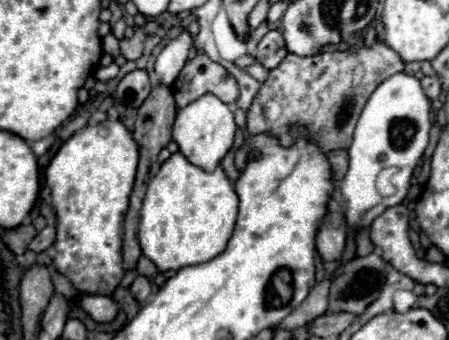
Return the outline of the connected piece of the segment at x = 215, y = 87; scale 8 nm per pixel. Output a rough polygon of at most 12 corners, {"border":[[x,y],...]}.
{"border":[[200,52],[172,88],[178,108],[206,92],[226,104],[240,94],[234,76]]}

